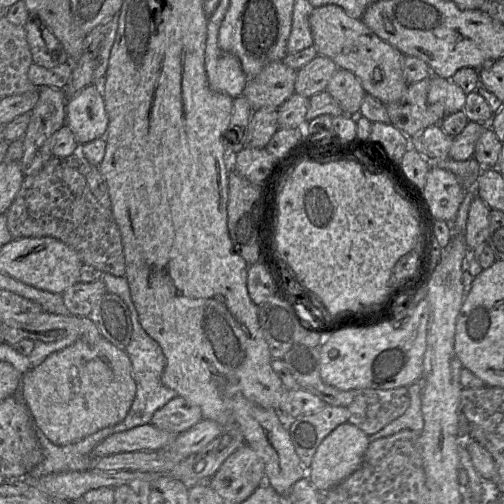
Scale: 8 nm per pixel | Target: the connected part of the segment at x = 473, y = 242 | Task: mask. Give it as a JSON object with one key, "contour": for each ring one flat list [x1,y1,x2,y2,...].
{"contour":[[476,195,469,208,465,230,465,243,469,250,487,242,489,236,490,208]]}

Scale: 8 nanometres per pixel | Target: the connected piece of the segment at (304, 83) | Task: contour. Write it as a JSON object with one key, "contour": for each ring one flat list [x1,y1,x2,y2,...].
{"contour":[[317,55,312,61,297,70,295,93,310,98,326,91,337,65,328,57]]}

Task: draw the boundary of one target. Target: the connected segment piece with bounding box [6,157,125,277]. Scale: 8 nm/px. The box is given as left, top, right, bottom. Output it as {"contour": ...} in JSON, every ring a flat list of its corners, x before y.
{"contour":[[52,157,38,173,24,177,6,215,7,227,13,239,53,237,71,247,84,265,93,266,103,273,114,276,125,276,125,258,120,231,111,209,104,208,90,191,82,174,82,168,77,169,64,159]]}

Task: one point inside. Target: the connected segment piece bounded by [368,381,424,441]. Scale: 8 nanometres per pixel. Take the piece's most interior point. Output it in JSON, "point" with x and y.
{"point":[412,419]}

